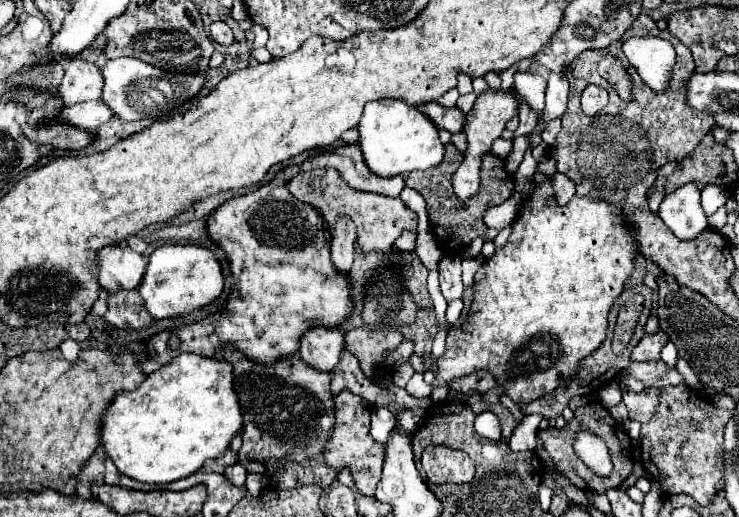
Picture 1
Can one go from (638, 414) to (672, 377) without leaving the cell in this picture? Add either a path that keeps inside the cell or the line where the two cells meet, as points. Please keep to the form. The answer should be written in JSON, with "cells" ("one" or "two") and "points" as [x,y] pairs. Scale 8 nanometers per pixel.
{"cells":"two","points":[[622,386],[626,386],[628,387],[628,389],[631,389],[636,393],[641,393],[643,390],[651,388],[658,388],[661,390]]}

